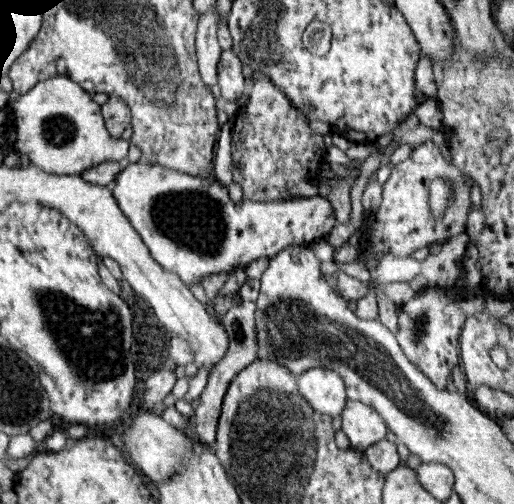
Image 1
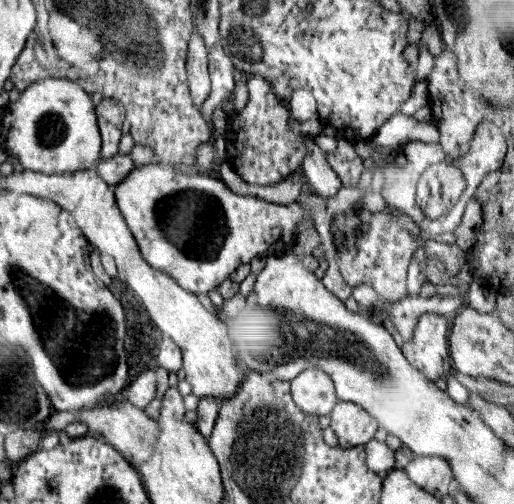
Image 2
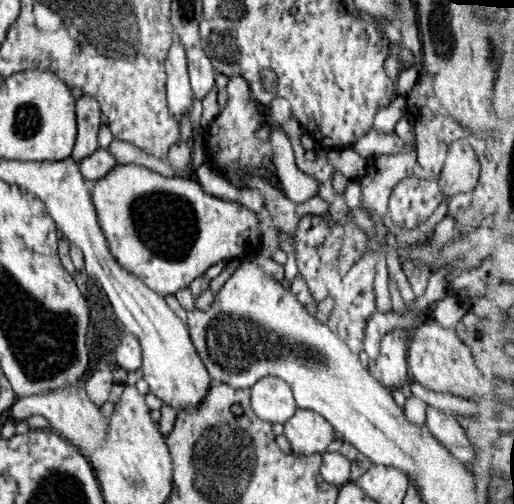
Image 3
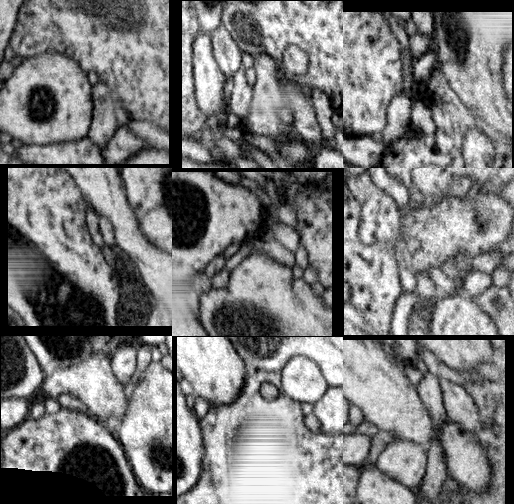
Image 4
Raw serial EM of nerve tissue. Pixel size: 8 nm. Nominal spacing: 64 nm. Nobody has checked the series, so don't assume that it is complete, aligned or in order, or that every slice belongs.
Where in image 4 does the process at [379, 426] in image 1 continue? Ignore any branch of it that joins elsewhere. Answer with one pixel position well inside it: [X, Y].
[339, 411]

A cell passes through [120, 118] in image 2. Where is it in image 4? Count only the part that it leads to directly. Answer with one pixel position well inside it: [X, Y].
[105, 121]

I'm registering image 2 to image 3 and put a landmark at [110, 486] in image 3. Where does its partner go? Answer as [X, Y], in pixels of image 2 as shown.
[153, 489]

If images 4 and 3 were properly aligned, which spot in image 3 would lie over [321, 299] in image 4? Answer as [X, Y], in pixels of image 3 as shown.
[305, 316]

